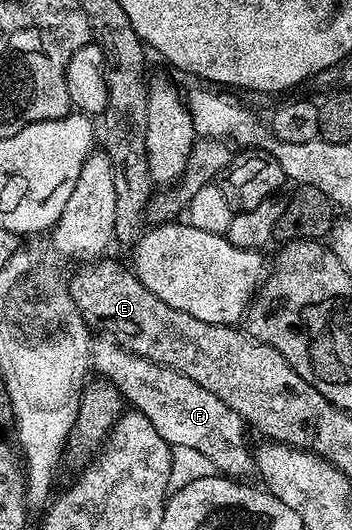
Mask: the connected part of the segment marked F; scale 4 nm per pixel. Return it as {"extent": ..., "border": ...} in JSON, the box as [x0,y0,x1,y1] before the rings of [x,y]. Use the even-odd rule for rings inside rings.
{"extent":[92,337,256,477],"border":[[[105,337],[93,340],[92,367],[106,382],[116,385],[123,400],[133,410],[152,421],[156,433],[160,433],[160,437],[164,437],[171,448],[197,449],[226,477],[246,477],[242,475],[252,471],[256,459],[252,451],[246,448],[246,435],[242,432],[244,420],[228,409],[228,405],[224,405],[216,393],[208,393],[204,385],[196,385],[192,377],[184,377],[184,373],[176,373],[176,369],[168,369],[133,355],[119,343],[113,343]]]}

